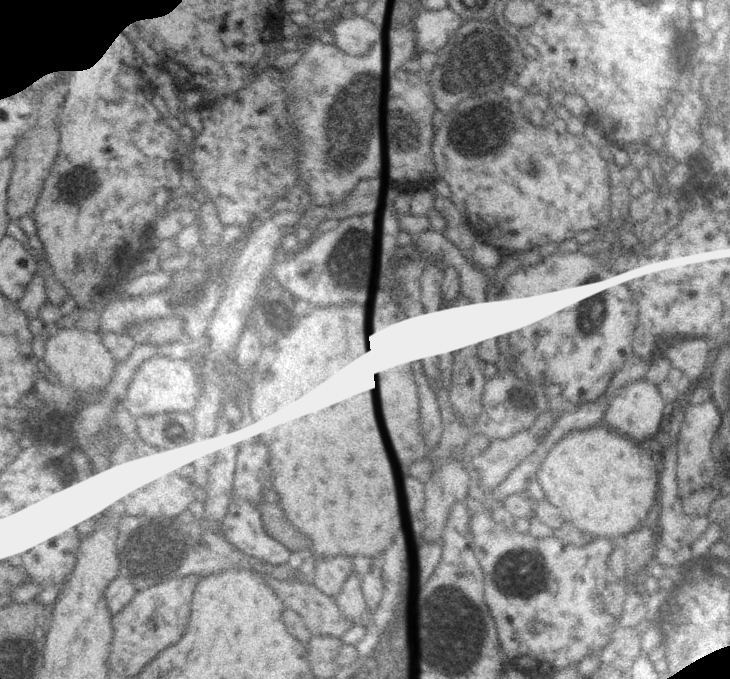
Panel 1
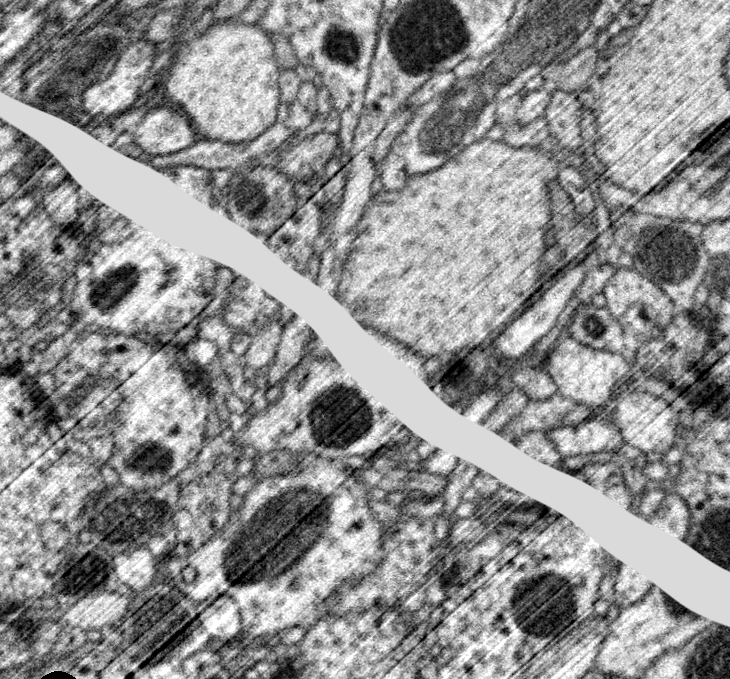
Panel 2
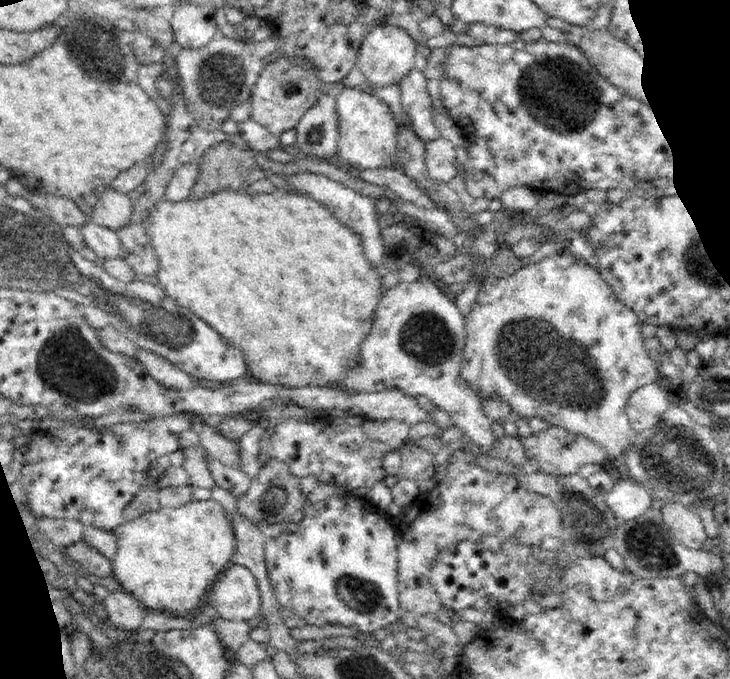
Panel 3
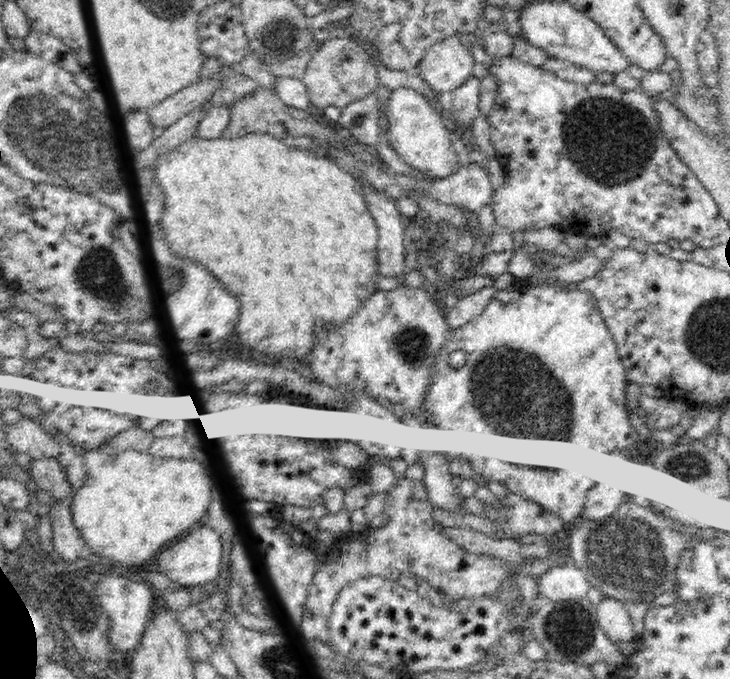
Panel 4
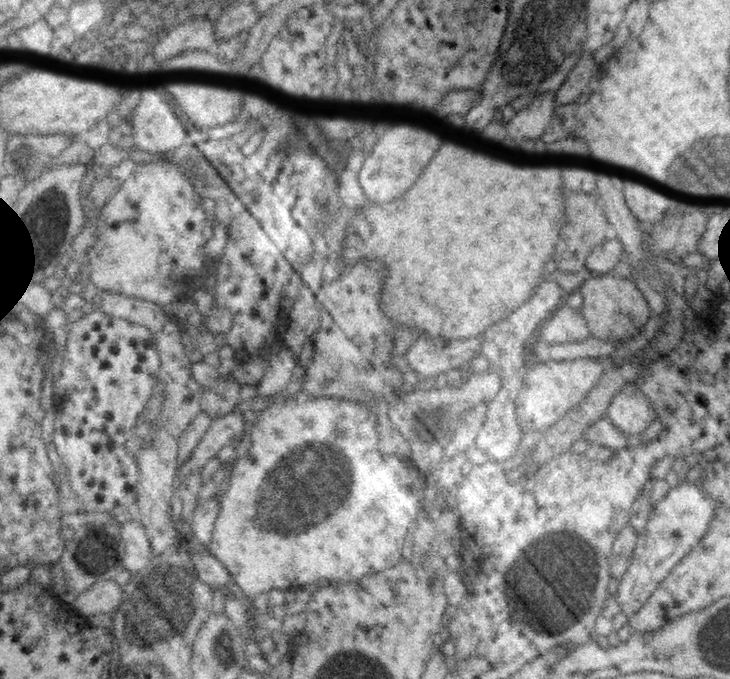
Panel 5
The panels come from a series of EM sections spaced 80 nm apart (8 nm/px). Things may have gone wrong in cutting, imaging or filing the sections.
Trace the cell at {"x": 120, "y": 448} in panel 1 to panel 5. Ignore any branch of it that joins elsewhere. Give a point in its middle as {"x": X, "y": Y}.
{"x": 615, "y": 308}

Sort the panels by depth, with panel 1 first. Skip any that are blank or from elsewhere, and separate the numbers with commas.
1, 2, 3, 4, 5

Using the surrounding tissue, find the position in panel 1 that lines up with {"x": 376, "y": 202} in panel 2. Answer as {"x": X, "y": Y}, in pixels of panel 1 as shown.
{"x": 414, "y": 458}

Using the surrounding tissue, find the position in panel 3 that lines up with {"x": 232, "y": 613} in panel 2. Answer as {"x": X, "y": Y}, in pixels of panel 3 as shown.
{"x": 640, "y": 389}

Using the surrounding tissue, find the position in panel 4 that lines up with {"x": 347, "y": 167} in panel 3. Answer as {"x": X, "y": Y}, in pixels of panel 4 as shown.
{"x": 385, "y": 154}

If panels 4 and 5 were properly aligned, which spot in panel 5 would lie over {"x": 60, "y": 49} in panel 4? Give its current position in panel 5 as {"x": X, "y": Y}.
{"x": 632, "y": 35}

